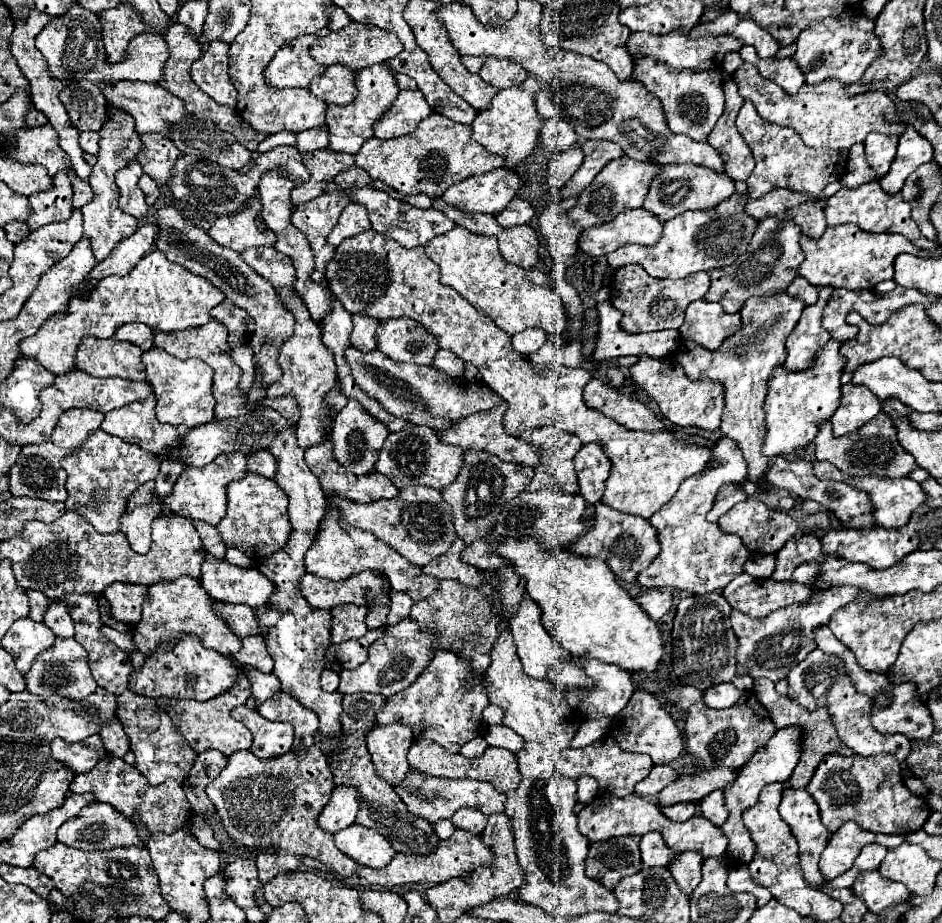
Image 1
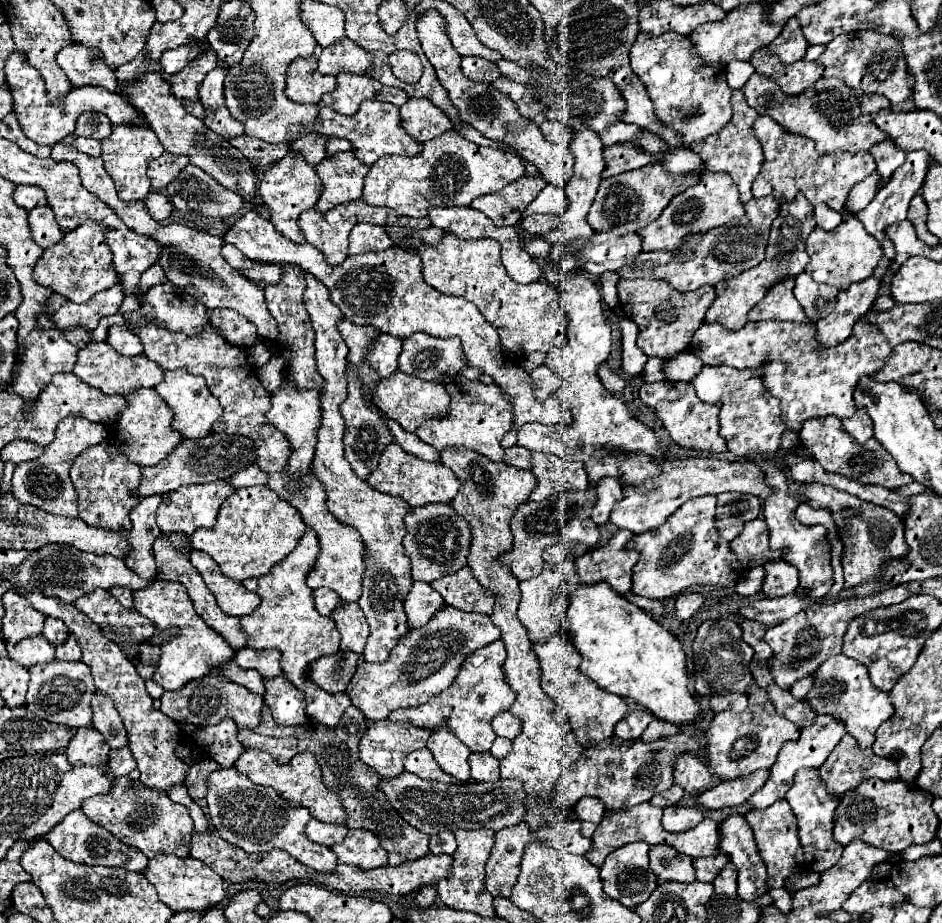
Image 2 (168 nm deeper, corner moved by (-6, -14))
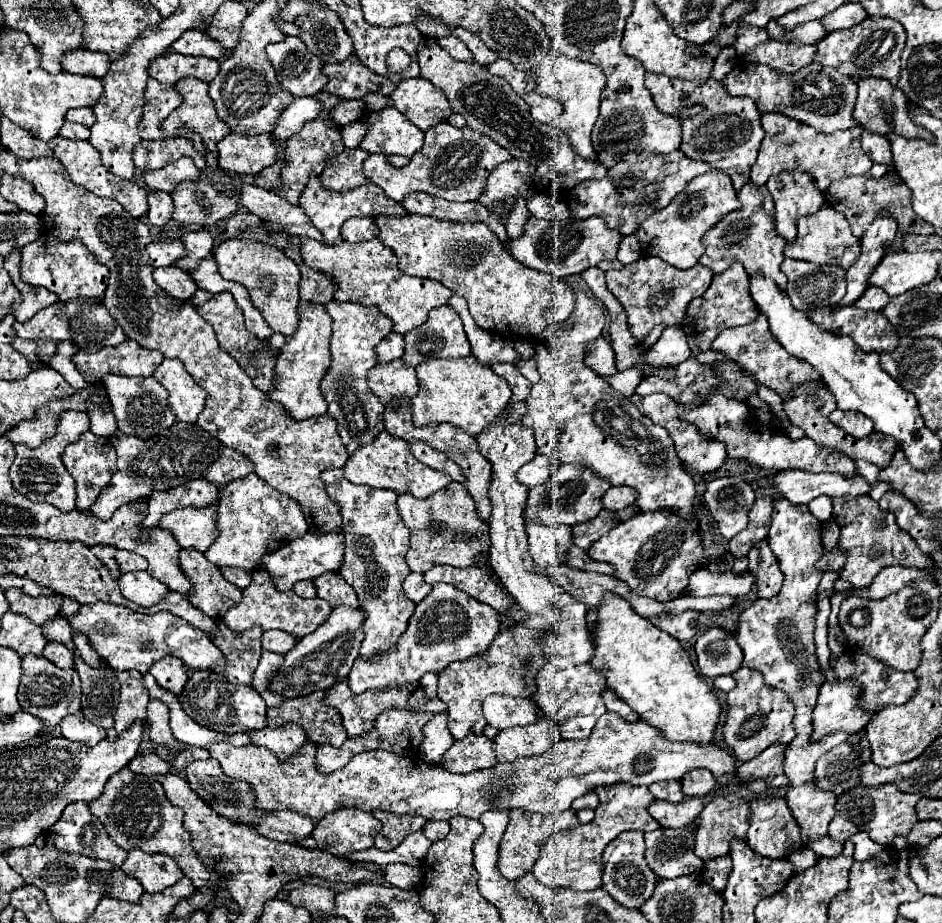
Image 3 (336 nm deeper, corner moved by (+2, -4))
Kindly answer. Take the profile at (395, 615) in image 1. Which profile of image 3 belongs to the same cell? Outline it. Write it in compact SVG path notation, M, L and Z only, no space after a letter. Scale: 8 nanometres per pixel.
M410 572L410 574L408 574L408 578L404 580L404 592L406 592L408 600L412 600L414 604L422 602L422 600L428 596L428 592L430 592L430 590L432 590L432 586L424 582L422 574Z

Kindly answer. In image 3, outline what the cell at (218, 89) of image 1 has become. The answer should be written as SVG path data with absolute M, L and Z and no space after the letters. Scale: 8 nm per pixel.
M184 78L176 82L176 90L182 94L182 104L162 122L164 136L170 138L180 128L180 124L198 132L208 148L208 164L216 164L216 144L230 132L214 110L212 98L208 96L208 84L196 78Z

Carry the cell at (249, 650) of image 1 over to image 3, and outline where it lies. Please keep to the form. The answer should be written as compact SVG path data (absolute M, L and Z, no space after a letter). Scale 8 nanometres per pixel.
M266 630L262 634L262 648L276 654L286 654L298 642L296 636L282 630Z

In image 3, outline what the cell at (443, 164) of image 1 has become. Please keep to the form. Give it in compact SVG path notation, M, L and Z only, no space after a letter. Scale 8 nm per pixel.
M440 122L426 130L424 146L410 158L410 164L396 168L384 154L370 154L364 160L364 176L384 190L392 200L402 202L410 192L426 192L444 200L468 202L476 200L486 184L486 176L502 162L508 162L510 152L490 140L486 134L470 128L454 128L448 122Z

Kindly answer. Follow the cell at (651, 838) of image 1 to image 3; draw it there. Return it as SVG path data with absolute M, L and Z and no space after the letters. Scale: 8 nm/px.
M658 828L644 834L646 862L658 878L678 878L702 870L702 860L692 852L694 832Z

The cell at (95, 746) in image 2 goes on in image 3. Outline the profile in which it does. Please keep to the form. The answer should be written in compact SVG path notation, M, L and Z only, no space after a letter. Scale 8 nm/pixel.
M82 712L66 716L60 722L60 728L62 728L62 736L64 738L74 740L74 742L82 742L82 744L88 744L88 746L96 746L106 736L106 732L102 728L94 726L92 722L88 722L82 716Z

